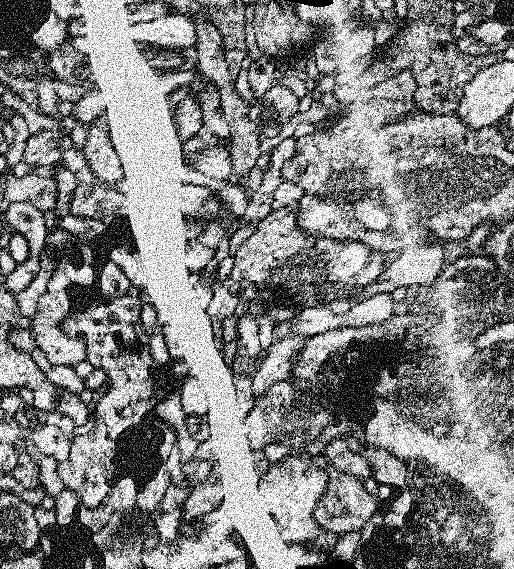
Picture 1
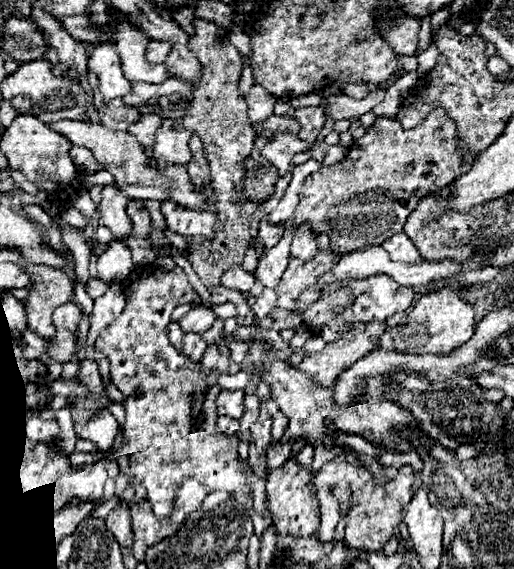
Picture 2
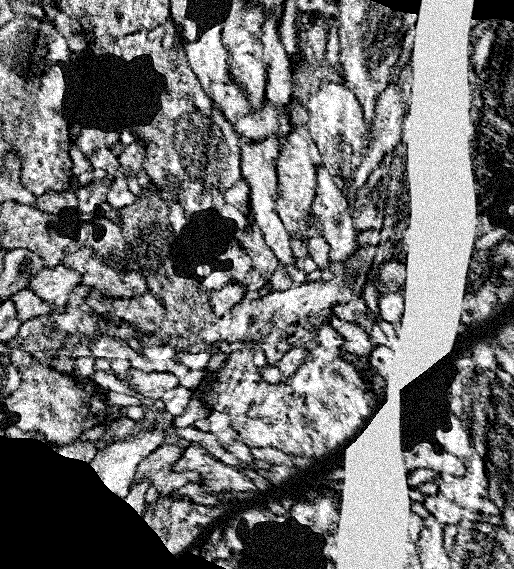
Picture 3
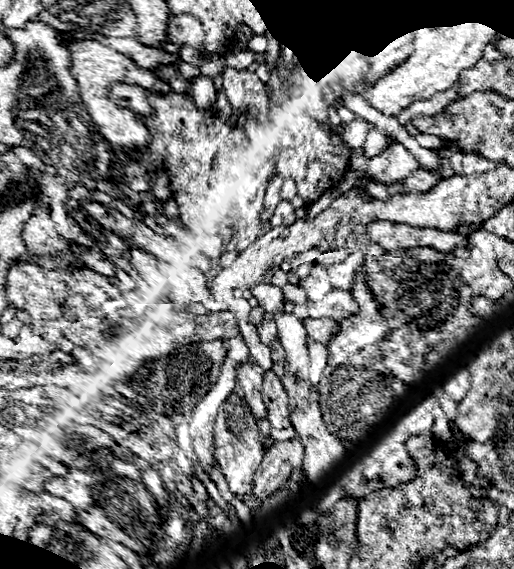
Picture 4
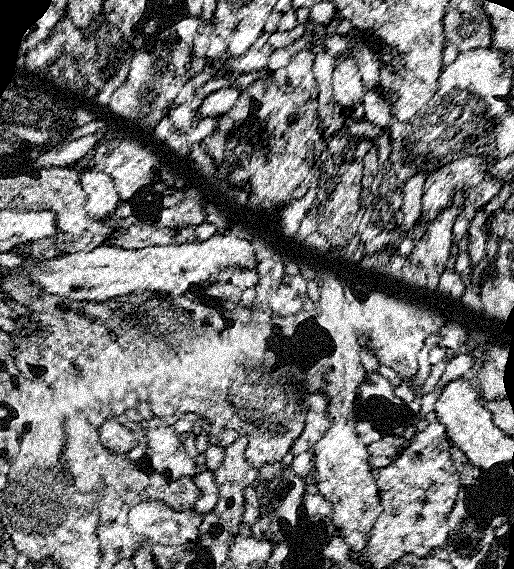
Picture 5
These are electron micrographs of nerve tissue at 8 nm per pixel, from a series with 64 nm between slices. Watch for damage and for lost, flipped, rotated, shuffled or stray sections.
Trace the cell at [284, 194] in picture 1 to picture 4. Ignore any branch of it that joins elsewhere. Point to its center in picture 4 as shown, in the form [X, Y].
[320, 331]

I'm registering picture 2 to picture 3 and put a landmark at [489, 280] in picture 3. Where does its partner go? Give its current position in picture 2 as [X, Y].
[373, 461]

